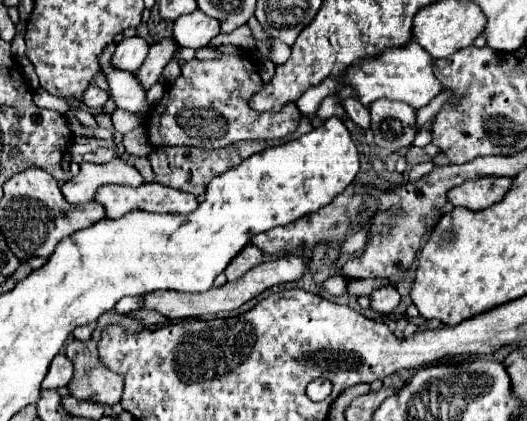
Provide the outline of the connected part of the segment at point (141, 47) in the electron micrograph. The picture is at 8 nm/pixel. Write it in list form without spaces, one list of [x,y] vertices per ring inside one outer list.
[[[140,36],[124,38],[118,44],[118,48],[116,48],[114,56],[112,56],[112,64],[116,68],[136,72],[144,64],[144,60],[148,56],[148,48],[150,48],[150,44],[144,38],[140,38]]]

